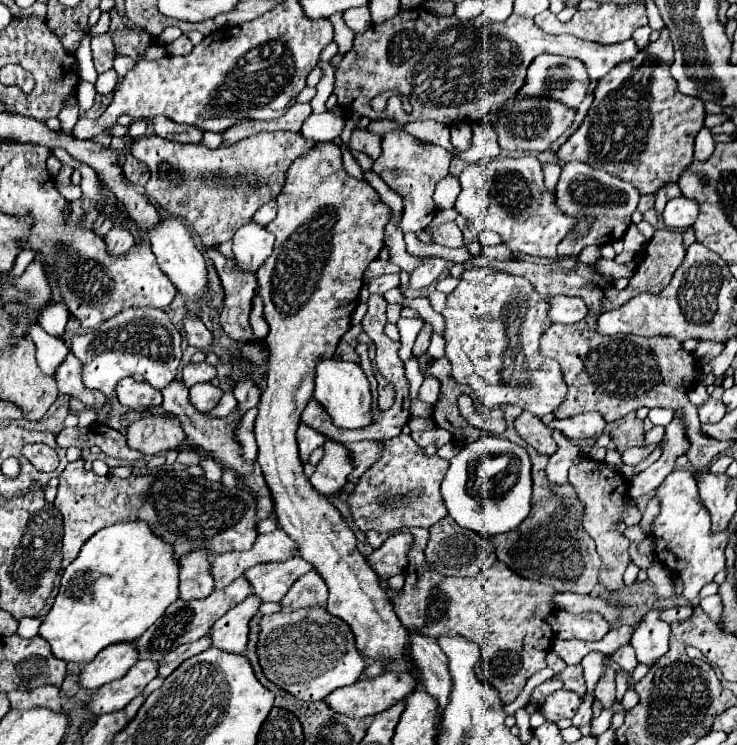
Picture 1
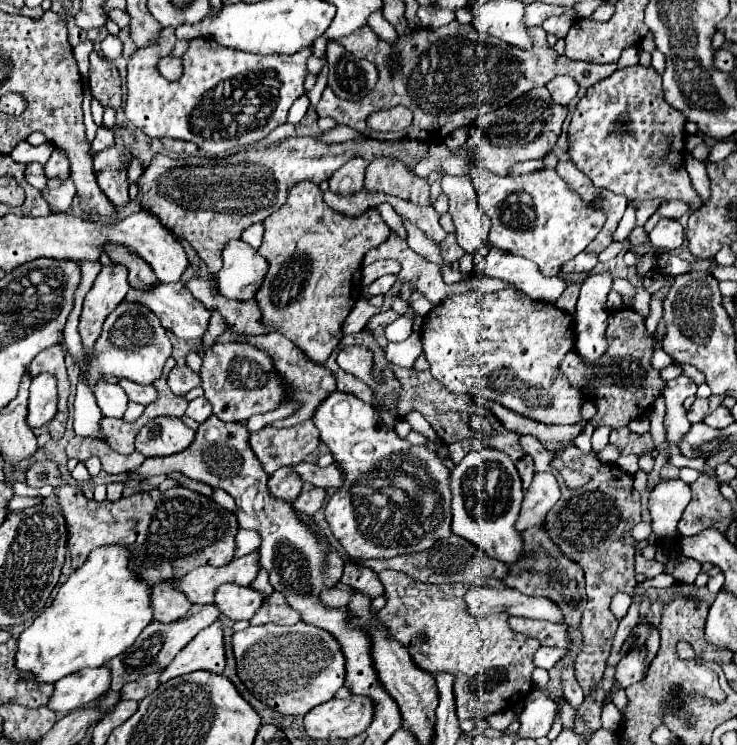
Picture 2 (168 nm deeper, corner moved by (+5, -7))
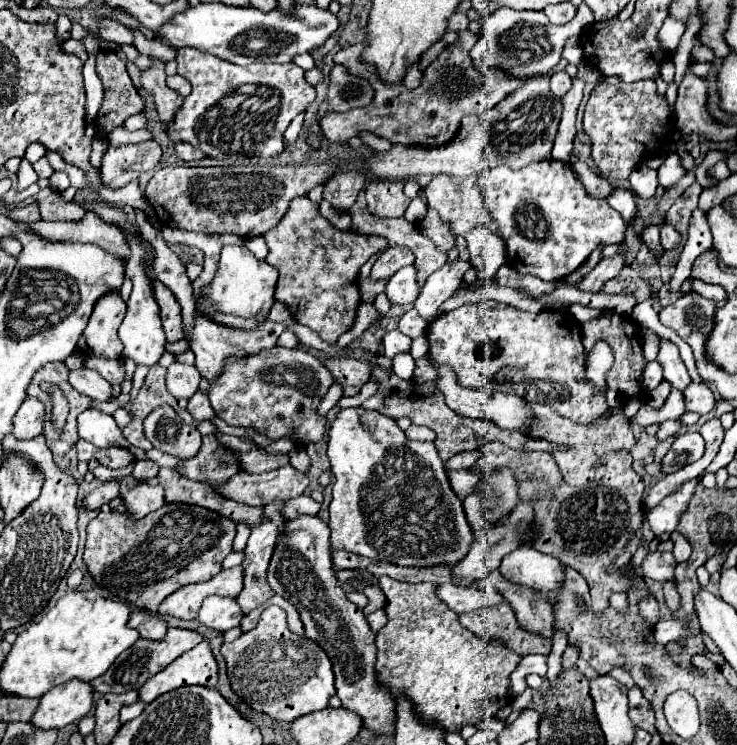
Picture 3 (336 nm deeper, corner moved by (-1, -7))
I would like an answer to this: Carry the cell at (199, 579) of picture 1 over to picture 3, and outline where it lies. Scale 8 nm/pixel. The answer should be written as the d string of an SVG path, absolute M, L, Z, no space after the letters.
M138 608L138 610L132 612L130 626L136 628L142 638L150 638L150 640L162 640L162 636L164 636L166 630L168 630L166 618L164 618L162 614L150 612L150 610L146 610L146 608L142 608L142 610Z

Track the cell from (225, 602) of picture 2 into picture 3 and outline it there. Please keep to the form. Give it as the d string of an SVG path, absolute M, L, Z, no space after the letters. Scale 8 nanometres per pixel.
M208 596L198 612L198 620L204 626L226 632L234 626L240 626L244 612L236 598L232 596Z

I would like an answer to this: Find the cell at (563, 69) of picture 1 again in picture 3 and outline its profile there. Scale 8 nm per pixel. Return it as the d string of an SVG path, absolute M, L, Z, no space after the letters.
M554 72L552 78L550 78L550 90L554 96L562 98L572 86L572 78L566 74L566 72Z

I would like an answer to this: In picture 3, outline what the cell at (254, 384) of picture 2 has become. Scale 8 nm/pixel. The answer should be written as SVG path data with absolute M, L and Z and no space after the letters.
M274 346L270 350L260 350L242 358L230 356L224 364L224 370L210 382L208 398L212 402L212 408L216 410L216 416L232 426L254 426L258 430L266 430L274 440L290 434L292 438L296 438L298 446L306 446L310 442L318 442L324 436L326 418L316 414L316 406L320 398L328 392L332 382L334 380L330 372L312 352L300 348L288 350L282 346Z

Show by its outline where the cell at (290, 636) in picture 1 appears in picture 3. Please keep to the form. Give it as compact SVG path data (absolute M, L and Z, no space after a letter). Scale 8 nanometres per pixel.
M268 606L254 630L244 632L238 640L226 642L222 654L228 664L232 690L256 712L264 712L274 720L294 722L296 718L328 708L328 700L336 694L332 660L306 636L288 630L284 614L276 606Z

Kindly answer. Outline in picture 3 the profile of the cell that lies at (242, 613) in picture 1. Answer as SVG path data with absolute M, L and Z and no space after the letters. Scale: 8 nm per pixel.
M204 640L190 652L184 652L184 656L176 658L168 668L152 676L140 688L140 698L144 702L152 702L160 694L180 688L184 684L202 684L214 688L216 682L218 682L218 664L212 654L210 642Z

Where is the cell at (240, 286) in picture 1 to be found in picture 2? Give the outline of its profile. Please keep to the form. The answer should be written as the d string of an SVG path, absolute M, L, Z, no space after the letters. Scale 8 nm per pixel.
M228 330L226 334L222 334L218 338L218 342L252 342L256 344L258 348L266 350L272 358L274 358L274 366L278 370L278 374L282 378L286 378L286 382L294 388L294 394L292 394L292 400L298 400L302 406L300 410L292 416L292 418L286 418L286 420L275 421L271 425L276 428L288 428L304 420L310 420L312 414L314 414L314 408L318 408L318 404L322 404L322 400L326 400L326 396L330 396L330 392L336 390L336 380L334 380L334 374L324 366L324 364L314 364L310 358L306 358L306 354L302 350L298 350L288 338L284 338L281 333L273 332L270 334L259 336L241 336L237 332Z

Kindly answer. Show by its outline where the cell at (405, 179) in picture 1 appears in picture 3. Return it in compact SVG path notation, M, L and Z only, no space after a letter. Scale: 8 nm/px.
M372 180L366 186L368 210L376 216L384 218L400 218L404 216L410 198L404 194L406 180Z

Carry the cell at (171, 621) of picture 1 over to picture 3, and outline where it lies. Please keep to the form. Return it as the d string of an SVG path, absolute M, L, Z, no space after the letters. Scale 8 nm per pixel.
M168 628L166 636L162 640L140 638L140 640L136 640L136 644L132 644L132 648L122 652L122 656L112 664L112 668L108 668L108 672L104 672L96 680L92 680L92 686L100 694L108 694L108 692L124 694L134 688L142 688L148 678L158 674L162 668L166 668L170 662L174 662L180 654L188 652L190 648L194 648L200 642L202 642L202 634L196 630L188 630L188 628Z

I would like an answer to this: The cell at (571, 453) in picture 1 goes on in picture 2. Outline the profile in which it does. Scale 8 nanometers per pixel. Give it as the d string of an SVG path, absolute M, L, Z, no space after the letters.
M540 472L534 476L530 490L524 492L524 500L522 500L522 510L518 516L518 532L522 534L524 530L542 524L542 520L546 518L548 510L560 500L560 488L558 482L554 478L554 474L550 472Z

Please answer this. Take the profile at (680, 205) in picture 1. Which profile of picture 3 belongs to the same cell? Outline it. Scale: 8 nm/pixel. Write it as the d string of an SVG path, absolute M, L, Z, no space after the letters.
M668 222L662 226L660 238L662 238L662 248L664 248L664 250L672 250L672 248L678 248L678 246L682 244L680 232L678 232L672 224L668 224Z

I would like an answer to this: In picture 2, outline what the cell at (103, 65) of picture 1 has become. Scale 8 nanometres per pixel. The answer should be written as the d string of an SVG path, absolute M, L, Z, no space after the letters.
M98 52L90 54L90 78L88 78L92 96L104 106L118 110L122 104L122 90L120 90L120 74L118 68L102 58Z

